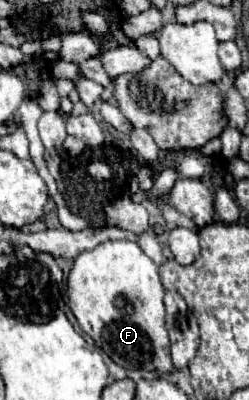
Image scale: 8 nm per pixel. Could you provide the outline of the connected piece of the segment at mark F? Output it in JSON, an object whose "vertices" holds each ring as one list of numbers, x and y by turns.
{"vertices":[[108,240,82,252,68,274,68,306,80,328,126,370,156,370,160,374,176,370,170,358,162,300,164,286,158,266,130,240]]}

